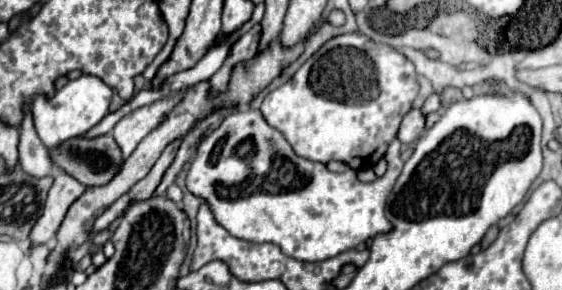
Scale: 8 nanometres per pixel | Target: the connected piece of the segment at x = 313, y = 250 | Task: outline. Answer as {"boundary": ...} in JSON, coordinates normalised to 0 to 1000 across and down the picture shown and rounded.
{"boundary":[[[429,372],[404,393],[393,434],[358,483],[343,552],[336,559],[329,641],[343,676],[361,683],[372,703],[386,772],[393,772],[411,814],[443,834],[482,834],[518,890],[539,903],[571,903],[699,786],[699,772],[692,772],[685,752],[685,690],[717,579],[710,503],[710,476],[692,497],[692,524],[685,531],[692,572],[678,614],[664,628],[639,628],[632,586],[625,579],[621,593],[600,600],[585,593],[578,566],[532,545],[507,469],[475,428],[464,379]]]}

